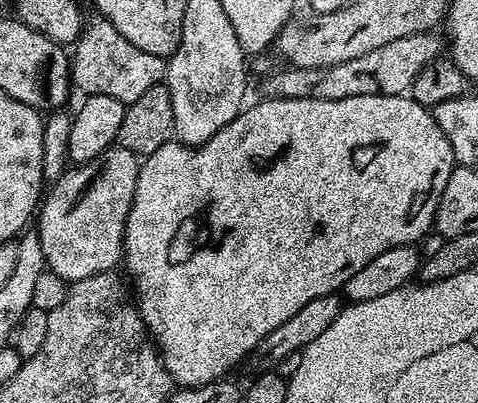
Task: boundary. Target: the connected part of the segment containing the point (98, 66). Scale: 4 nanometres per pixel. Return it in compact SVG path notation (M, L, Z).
M96 18L84 25L71 52L71 84L85 96L107 94L126 106L133 104L151 86L162 83L165 78L166 57L156 56L139 49L119 34L119 30L104 18Z

